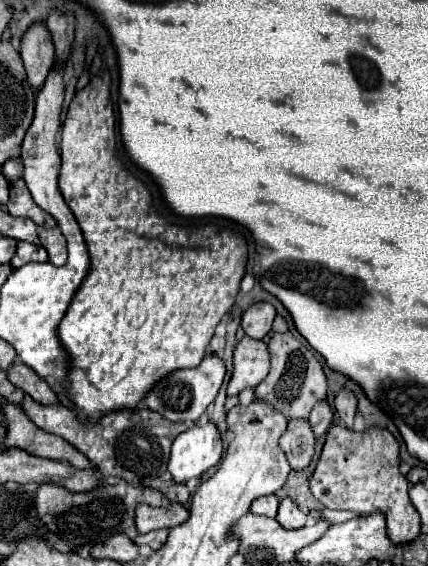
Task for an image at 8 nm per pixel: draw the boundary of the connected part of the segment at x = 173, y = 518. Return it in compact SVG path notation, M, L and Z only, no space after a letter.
M165 503L157 509L139 505L135 511L135 527L139 533L149 533L157 529L171 529L175 525L185 523L189 511L179 503Z

